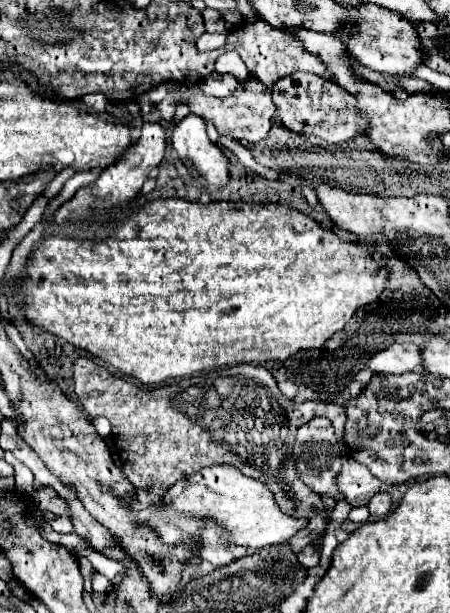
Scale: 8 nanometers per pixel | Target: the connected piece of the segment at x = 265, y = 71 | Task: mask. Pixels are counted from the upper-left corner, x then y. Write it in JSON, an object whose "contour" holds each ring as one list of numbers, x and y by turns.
{"contour":[[256,20,256,22,248,22,244,24,244,36,234,40,236,48,244,48,244,62,248,66,248,70,252,74,258,74,258,78,262,78,262,82,266,82,266,86,272,86,278,78,284,78,286,74,292,72,312,72,318,78,330,78,330,72,326,72,326,66,322,66,322,62,318,62,314,58,314,54,308,54,306,48,302,46,302,42,298,42,298,38,294,38,294,34,290,34,288,30,282,28,272,28,270,24]]}

